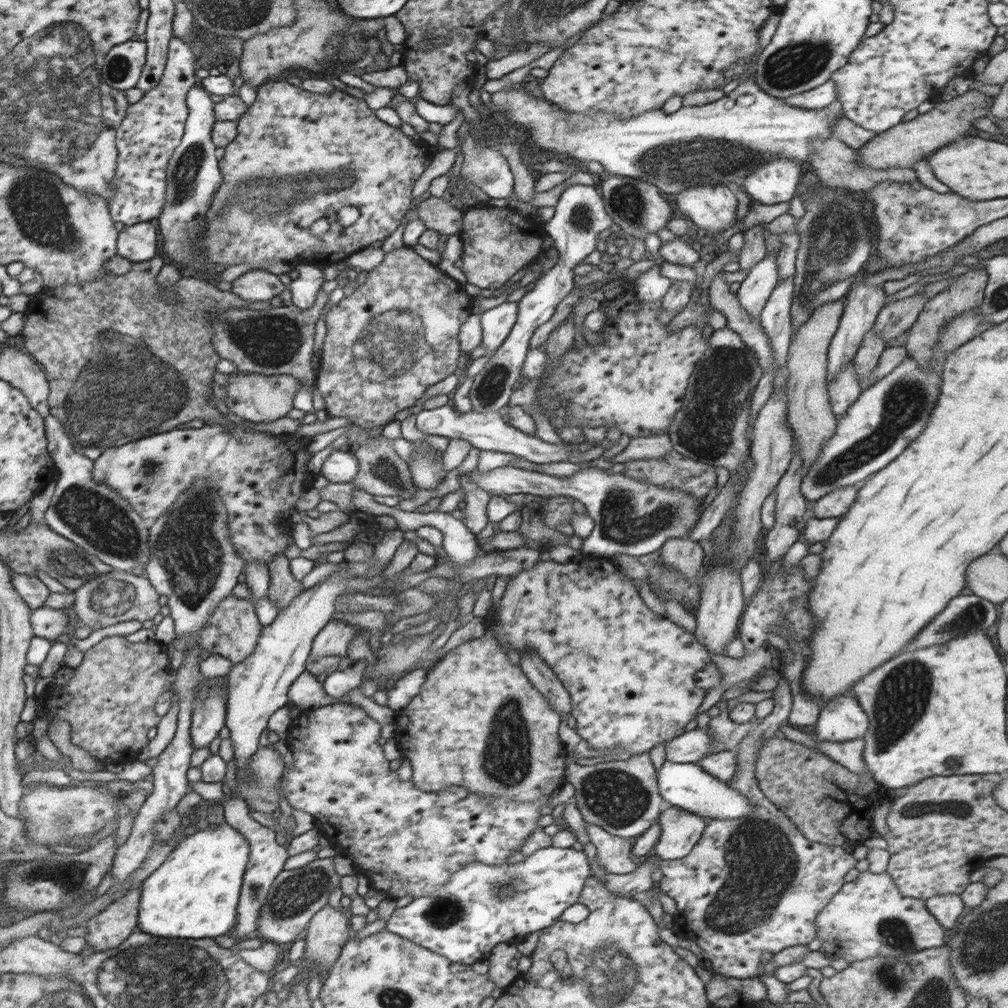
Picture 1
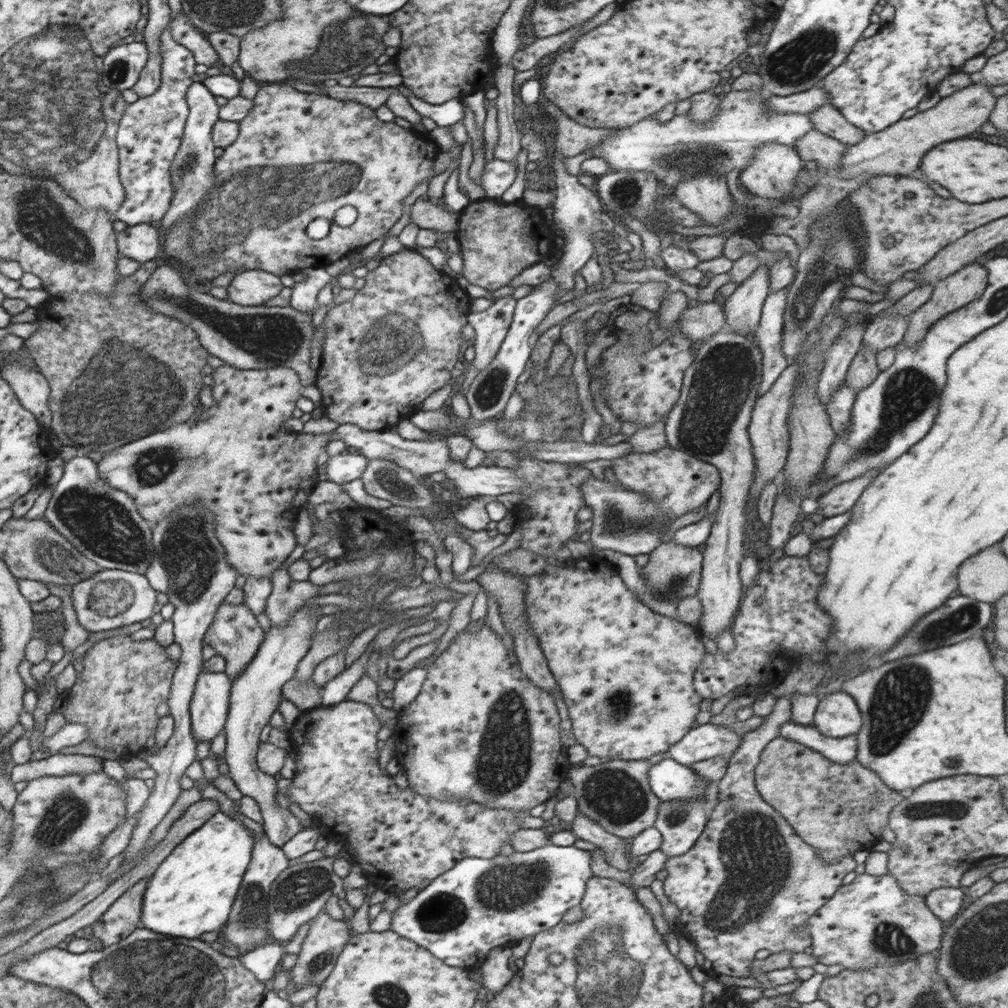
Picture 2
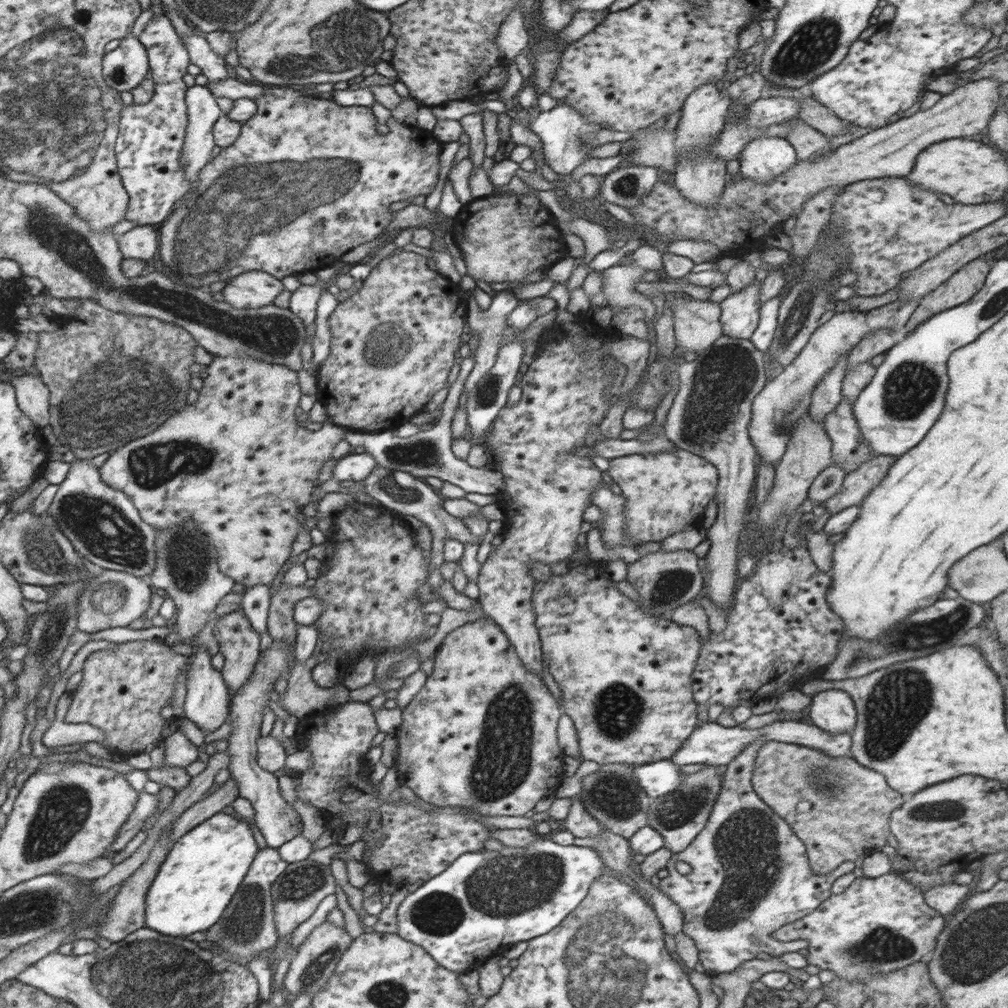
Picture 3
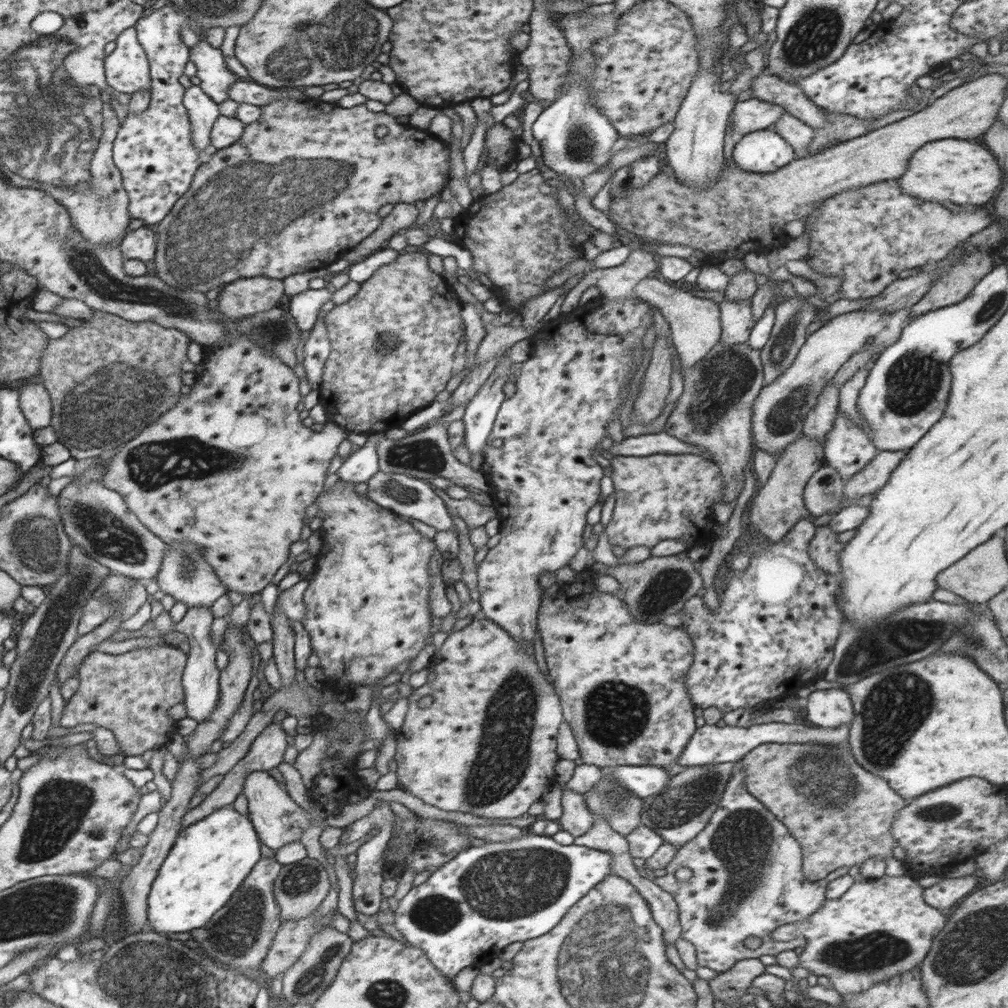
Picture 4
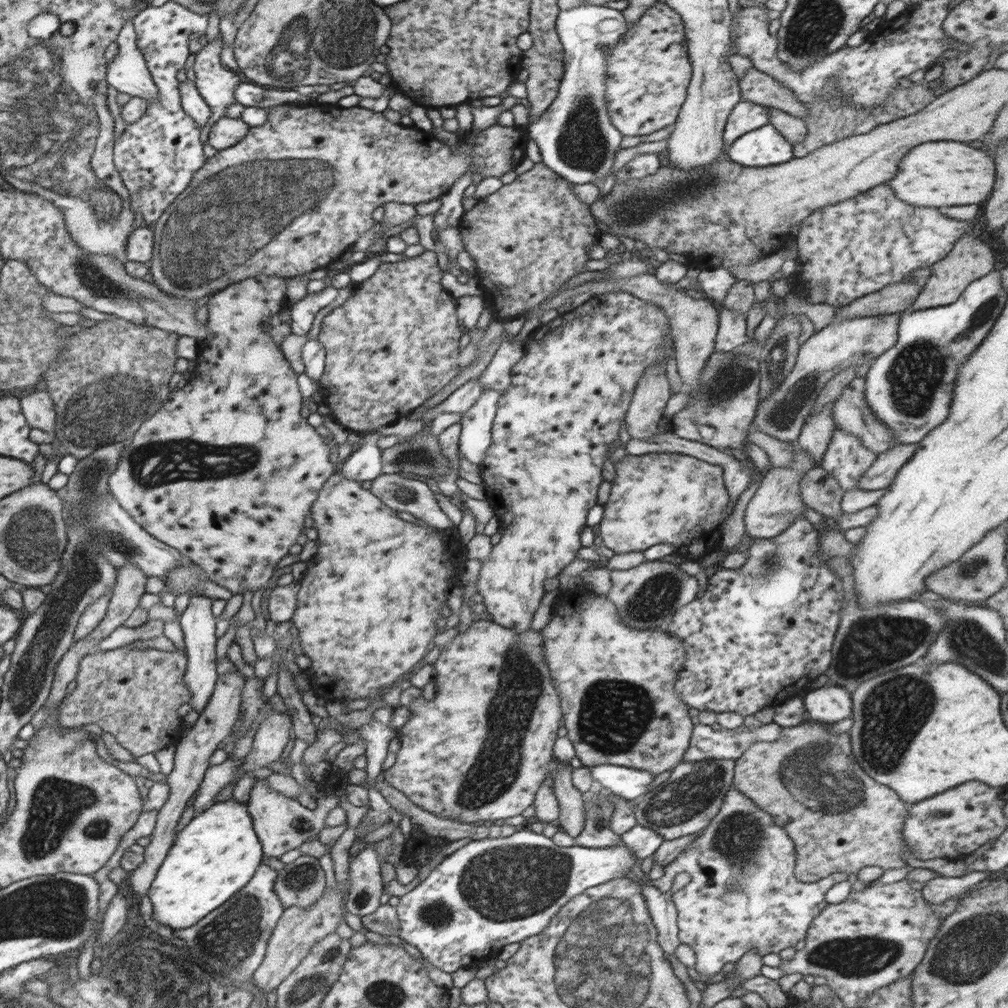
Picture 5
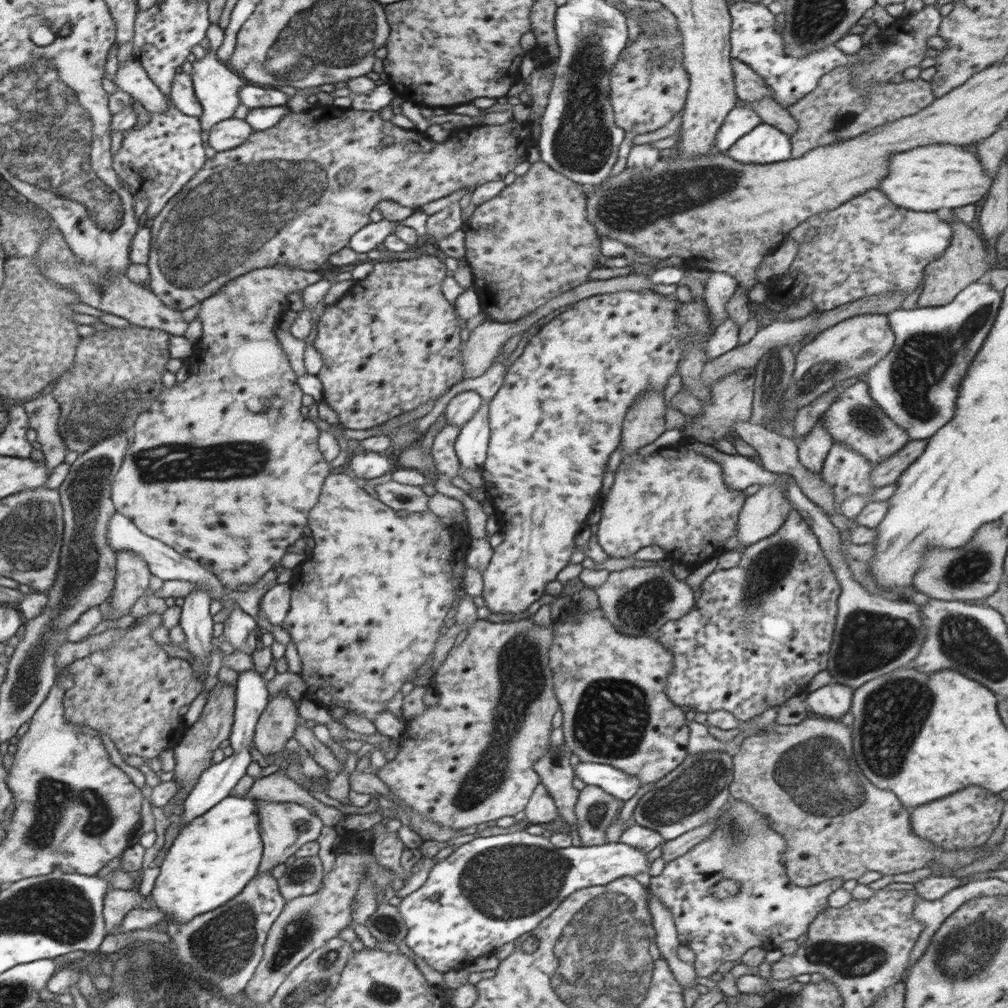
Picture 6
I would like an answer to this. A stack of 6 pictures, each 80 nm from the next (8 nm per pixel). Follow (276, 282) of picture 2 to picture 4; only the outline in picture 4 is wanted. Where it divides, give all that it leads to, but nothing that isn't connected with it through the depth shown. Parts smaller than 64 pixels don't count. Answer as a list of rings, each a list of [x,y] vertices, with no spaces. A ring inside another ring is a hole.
[[[251,276],[250,278],[239,278],[230,284],[224,285],[217,296],[217,310],[222,315],[232,319],[248,319],[258,312],[264,312],[271,308],[280,306],[280,298],[284,296],[283,279],[268,278],[266,276]]]

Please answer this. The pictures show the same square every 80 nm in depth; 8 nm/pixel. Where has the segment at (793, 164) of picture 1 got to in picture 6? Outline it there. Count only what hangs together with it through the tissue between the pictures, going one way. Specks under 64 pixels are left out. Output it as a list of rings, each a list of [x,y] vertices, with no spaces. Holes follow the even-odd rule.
[[[760,123],[727,150],[728,157],[744,164],[769,165],[791,158],[791,137]]]

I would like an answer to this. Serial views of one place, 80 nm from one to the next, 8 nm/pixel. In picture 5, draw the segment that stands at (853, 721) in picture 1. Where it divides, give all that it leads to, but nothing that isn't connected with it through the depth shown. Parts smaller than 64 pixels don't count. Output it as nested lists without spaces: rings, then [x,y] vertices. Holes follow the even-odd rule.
[[[833,684],[806,694],[803,704],[814,722],[828,726],[850,717],[853,708],[851,694]]]

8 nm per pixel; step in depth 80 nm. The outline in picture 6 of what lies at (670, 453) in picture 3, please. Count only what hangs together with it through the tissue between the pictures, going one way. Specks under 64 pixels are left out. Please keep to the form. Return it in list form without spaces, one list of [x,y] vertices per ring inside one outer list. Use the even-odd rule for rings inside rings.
[[[665,446],[661,448],[662,460],[660,460],[660,464],[650,464],[651,461],[656,462],[656,458],[652,458],[652,455],[648,455],[645,458],[640,457],[637,453],[624,456],[622,463],[615,472],[615,479],[610,492],[600,503],[601,519],[598,522],[598,532],[596,532],[597,542],[609,557],[615,556],[616,558],[633,556],[635,552],[638,552],[640,548],[644,548],[645,546],[659,546],[665,550],[666,558],[669,558],[672,562],[684,564],[684,566],[688,567],[690,570],[694,570],[696,566],[712,559],[714,555],[719,552],[725,551],[724,544],[726,544],[726,542],[730,540],[732,534],[734,534],[740,509],[743,507],[748,496],[744,493],[744,490],[732,490],[732,488],[724,482],[723,469],[720,468],[718,464],[714,464],[714,466],[718,466],[716,470],[708,470],[708,472],[706,472],[706,470],[666,470],[666,460],[664,460],[664,458],[666,458],[667,448],[672,450],[672,452],[678,452],[676,446]]]

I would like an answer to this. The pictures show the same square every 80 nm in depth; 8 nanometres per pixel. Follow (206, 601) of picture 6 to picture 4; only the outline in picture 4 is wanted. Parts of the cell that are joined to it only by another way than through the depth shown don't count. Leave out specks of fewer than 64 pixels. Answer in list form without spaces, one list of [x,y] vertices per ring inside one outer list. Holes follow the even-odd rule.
[[[205,606],[188,609],[181,621],[174,624],[172,631],[186,634],[189,640],[190,651],[187,654],[187,663],[183,673],[182,685],[184,691],[184,705],[187,717],[193,718],[198,723],[208,720],[212,712],[216,712],[216,706],[220,702],[219,670],[216,668],[216,653],[218,651],[210,637],[210,625],[214,617],[211,609]]]

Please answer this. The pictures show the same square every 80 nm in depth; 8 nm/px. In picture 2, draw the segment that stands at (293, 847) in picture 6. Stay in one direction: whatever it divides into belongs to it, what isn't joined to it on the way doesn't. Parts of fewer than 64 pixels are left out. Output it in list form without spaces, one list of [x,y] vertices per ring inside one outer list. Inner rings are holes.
[[[306,602],[297,608],[285,626],[272,626],[265,634],[254,660],[248,664],[244,673],[232,681],[230,690],[228,717],[224,732],[226,734],[225,760],[229,766],[229,776],[234,780],[242,795],[258,803],[262,813],[262,826],[265,835],[274,846],[281,847],[304,828],[300,819],[289,809],[282,808],[276,801],[277,778],[268,776],[257,765],[257,752],[261,741],[260,734],[269,724],[272,714],[278,711],[282,700],[282,686],[294,679],[298,663],[302,661],[310,648],[310,634],[324,614],[319,614],[319,604]]]

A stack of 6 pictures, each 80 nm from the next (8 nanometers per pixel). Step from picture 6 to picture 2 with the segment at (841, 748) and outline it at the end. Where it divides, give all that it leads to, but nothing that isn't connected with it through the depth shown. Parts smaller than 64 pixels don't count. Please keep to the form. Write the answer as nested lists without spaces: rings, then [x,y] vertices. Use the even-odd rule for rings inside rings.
[[[777,737],[764,747],[755,773],[755,785],[760,797],[789,821],[796,834],[819,852],[821,860],[827,862],[836,862],[858,850],[870,850],[881,839],[883,828],[889,825],[889,812],[903,800],[899,791],[887,787],[878,774],[857,760],[848,764],[832,762],[820,752],[783,737]]]

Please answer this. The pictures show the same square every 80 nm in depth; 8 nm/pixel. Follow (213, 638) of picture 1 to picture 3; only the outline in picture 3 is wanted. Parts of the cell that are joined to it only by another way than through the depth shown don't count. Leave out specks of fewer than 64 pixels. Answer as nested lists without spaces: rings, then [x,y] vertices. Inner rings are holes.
[[[237,610],[220,616],[213,633],[225,658],[220,672],[232,698],[246,685],[259,660],[261,634],[251,627],[245,613]]]

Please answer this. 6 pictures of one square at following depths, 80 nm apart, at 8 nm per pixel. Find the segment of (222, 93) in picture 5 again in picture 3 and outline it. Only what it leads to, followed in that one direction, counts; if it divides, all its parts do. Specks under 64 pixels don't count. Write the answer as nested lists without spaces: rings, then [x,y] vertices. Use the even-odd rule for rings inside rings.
[[[194,31],[188,37],[181,37],[186,45],[189,59],[192,64],[201,68],[201,73],[208,79],[207,82],[218,82],[233,77],[233,73],[224,57],[216,54],[202,33]]]

